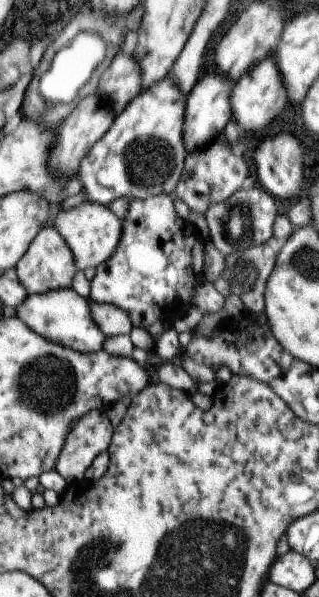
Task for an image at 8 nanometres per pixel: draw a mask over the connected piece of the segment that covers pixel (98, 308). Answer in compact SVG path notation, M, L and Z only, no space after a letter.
M87 297L89 313L94 324L104 337L127 334L132 328L132 323L125 311L111 304L94 302Z

